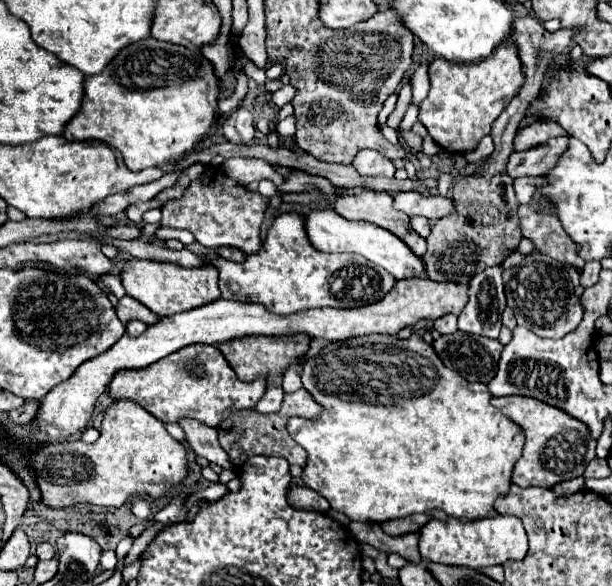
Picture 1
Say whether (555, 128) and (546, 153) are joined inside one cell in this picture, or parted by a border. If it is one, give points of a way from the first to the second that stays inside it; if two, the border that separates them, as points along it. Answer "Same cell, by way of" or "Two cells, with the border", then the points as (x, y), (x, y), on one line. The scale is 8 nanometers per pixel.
Two cells, with the border (514, 151), (530, 150), (535, 148), (535, 146), (545, 144), (551, 138), (568, 135)

